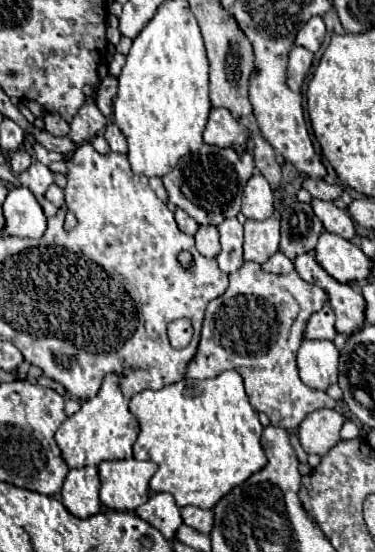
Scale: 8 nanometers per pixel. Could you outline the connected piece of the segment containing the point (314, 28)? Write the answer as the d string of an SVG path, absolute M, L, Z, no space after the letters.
M311 17L309 23L299 31L299 35L295 39L295 45L301 45L301 47L315 53L315 51L319 51L321 43L325 39L325 33L327 33L327 29L325 29L323 19L321 17Z

